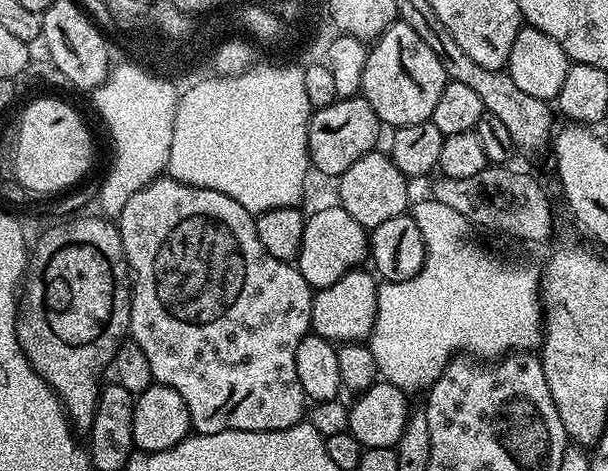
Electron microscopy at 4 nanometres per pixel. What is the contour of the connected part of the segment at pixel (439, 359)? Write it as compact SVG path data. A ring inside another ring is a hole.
M425 196L422 202L414 201L411 206L411 213L415 224L419 224L419 232L423 232L423 242L425 244L425 263L421 271L411 280L402 282L382 281L377 287L377 319L373 325L373 333L369 335L367 344L375 356L377 373L382 379L391 384L401 387L406 392L412 390L424 391L433 385L442 374L445 373L445 367L449 365L451 359L460 350L466 350L469 355L477 360L500 360L514 352L533 352L540 347L543 337L543 299L541 297L541 279L542 275L537 274L529 266L504 266L497 258L492 258L479 243L473 239L474 231L471 229L470 222L465 219L459 212L446 204L441 204L430 196Z

